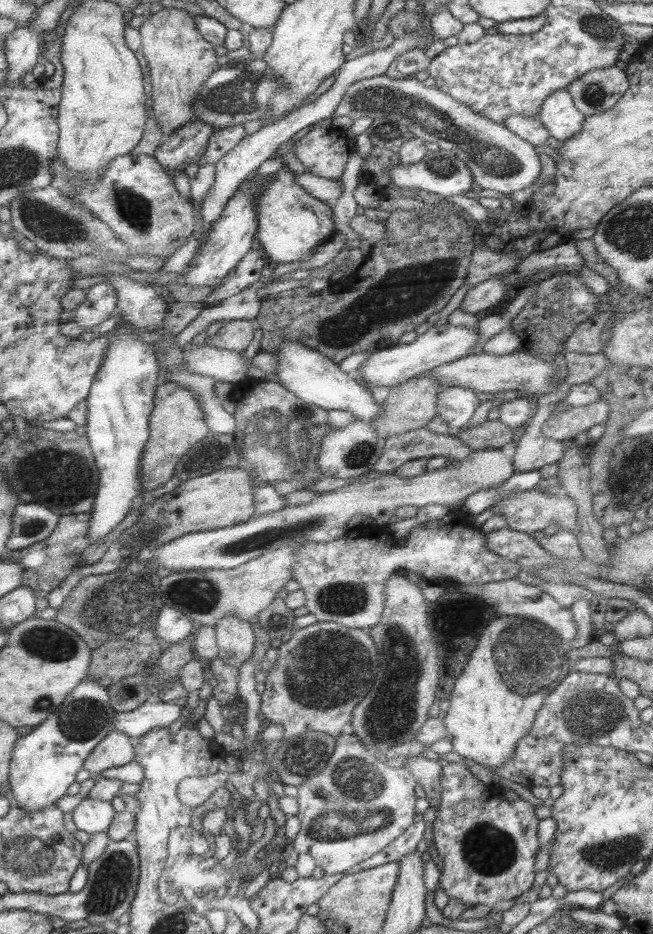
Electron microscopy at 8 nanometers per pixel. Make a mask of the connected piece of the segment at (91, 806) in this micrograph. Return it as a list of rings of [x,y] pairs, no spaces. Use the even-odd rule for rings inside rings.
[[[87,796],[72,813],[78,831],[84,831],[92,835],[107,832],[117,812],[114,811],[111,802],[94,800]]]

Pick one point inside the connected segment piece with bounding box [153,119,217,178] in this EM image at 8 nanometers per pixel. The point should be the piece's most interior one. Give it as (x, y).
(185, 145)

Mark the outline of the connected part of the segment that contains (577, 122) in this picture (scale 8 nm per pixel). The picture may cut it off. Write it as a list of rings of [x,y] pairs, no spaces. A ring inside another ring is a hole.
[[[558,89],[543,100],[537,118],[549,130],[554,142],[562,142],[580,132],[586,116],[576,108],[567,89]]]

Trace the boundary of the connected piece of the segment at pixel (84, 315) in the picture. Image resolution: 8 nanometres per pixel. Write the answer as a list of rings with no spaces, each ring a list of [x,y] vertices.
[[[100,282],[86,290],[86,298],[74,310],[73,320],[80,328],[92,329],[108,320],[117,309],[117,294],[108,282]]]

